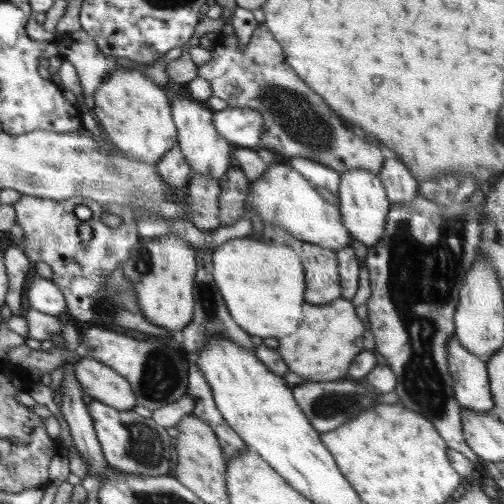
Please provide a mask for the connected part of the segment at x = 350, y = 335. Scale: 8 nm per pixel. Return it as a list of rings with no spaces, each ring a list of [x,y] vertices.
[[[340,298],[332,303],[323,305],[307,303],[304,304],[303,312],[306,312],[304,318],[308,318],[308,320],[304,320],[304,328],[300,328],[300,332],[294,334],[298,338],[282,338],[280,346],[278,346],[278,350],[282,354],[282,358],[284,358],[284,362],[288,364],[288,368],[294,374],[300,374],[298,380],[296,378],[292,379],[298,382],[326,382],[348,377],[348,372],[352,362],[355,360],[355,356],[364,351],[361,337],[366,332],[365,324],[356,315],[356,307],[352,303],[352,300]]]

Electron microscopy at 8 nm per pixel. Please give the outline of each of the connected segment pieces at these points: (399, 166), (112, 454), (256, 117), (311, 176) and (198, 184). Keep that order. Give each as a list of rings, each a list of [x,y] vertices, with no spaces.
[[[387,155],[378,176],[384,189],[387,190],[391,205],[410,203],[413,196],[419,192],[419,183],[412,177],[405,163],[395,156]]]
[[[92,399],[88,405],[95,422],[95,432],[102,445],[103,455],[111,468],[140,476],[162,476],[170,474],[168,455],[170,436],[162,426],[151,418],[145,418],[133,409],[117,409],[103,401]]]
[[[253,108],[214,111],[214,123],[220,134],[242,147],[258,148],[263,131],[262,115]]]
[[[290,157],[288,164],[296,172],[303,174],[312,184],[316,184],[316,187],[328,189],[336,198],[339,198],[338,187],[340,187],[341,175],[336,170],[328,169],[324,164],[312,162],[303,157]]]
[[[192,174],[187,187],[188,205],[192,208],[193,223],[200,232],[214,232],[221,227],[219,222],[219,181],[210,175]]]

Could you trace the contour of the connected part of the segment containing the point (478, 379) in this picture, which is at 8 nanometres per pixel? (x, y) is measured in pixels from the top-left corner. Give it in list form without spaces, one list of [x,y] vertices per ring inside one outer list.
[[[458,337],[448,341],[448,366],[455,381],[459,406],[478,414],[492,413],[495,406],[491,393],[487,363],[463,347]]]

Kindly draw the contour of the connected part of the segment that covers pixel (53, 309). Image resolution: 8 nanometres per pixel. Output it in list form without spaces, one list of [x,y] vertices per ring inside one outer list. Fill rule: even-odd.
[[[35,273],[28,284],[28,302],[31,308],[47,315],[57,316],[67,312],[64,295],[58,287]]]

